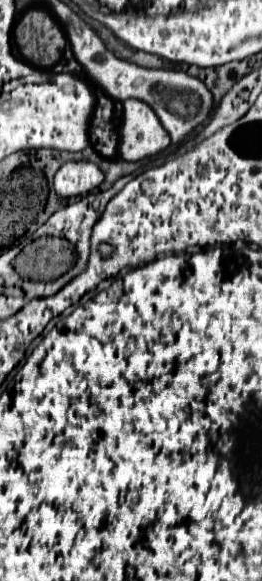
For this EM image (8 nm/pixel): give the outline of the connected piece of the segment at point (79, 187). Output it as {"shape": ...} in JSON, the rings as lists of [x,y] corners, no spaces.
{"shape":[[[69,161],[59,167],[53,187],[61,197],[77,197],[97,189],[101,181],[103,181],[103,171],[95,163]]]}

